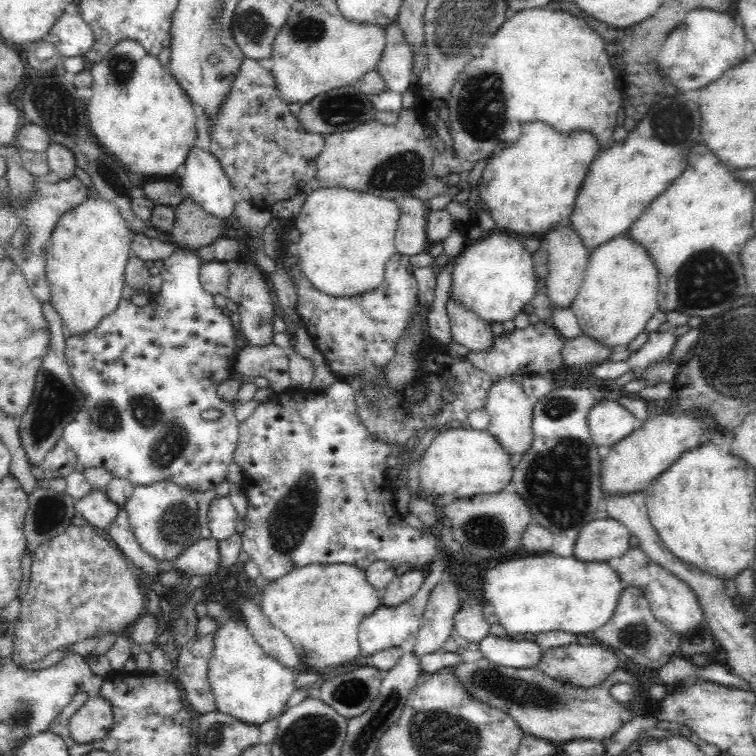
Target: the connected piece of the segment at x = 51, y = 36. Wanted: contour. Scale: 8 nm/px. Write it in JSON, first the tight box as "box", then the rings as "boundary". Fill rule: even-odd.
{"box":[43,12,94,56],"boundary":[[[64,12],[43,41],[51,43],[62,56],[84,56],[94,45],[94,33],[80,14]]]}

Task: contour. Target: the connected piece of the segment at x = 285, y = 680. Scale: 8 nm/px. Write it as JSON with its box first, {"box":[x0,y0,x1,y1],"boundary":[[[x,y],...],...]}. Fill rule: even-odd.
{"box":[208,617,295,726],"boundary":[[[230,617],[224,624],[220,623],[212,635],[214,635],[215,642],[212,659],[208,665],[208,680],[215,696],[217,711],[256,726],[264,724],[267,720],[276,720],[295,689],[295,673],[264,653],[264,649],[246,627],[245,621]]]}

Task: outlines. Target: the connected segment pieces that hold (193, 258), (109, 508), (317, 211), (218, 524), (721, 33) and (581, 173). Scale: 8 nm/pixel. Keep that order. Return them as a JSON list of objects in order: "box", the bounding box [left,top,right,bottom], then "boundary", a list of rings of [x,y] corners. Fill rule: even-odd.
[{"box":[61,247,248,492],"boundary":[[[179,247],[163,259],[163,265],[159,274],[162,276],[162,286],[151,298],[145,307],[132,306],[130,300],[121,299],[118,308],[104,316],[100,324],[84,336],[68,336],[66,338],[64,355],[68,363],[69,372],[76,384],[84,395],[84,404],[82,410],[76,414],[74,421],[63,430],[61,439],[63,439],[72,448],[77,455],[77,461],[81,462],[85,469],[92,467],[104,467],[112,473],[113,477],[129,480],[133,485],[150,485],[160,482],[160,480],[169,480],[174,484],[179,484],[182,488],[189,491],[204,492],[212,489],[216,484],[222,483],[226,479],[228,464],[233,462],[233,455],[237,448],[239,440],[238,428],[241,424],[236,419],[233,404],[230,401],[221,400],[217,394],[219,385],[232,378],[236,355],[248,346],[248,341],[244,338],[241,329],[235,330],[230,317],[222,312],[222,308],[214,303],[213,295],[204,290],[199,279],[199,268],[202,261],[195,251],[180,249]],[[209,409],[218,409],[224,416],[217,421],[206,421],[202,418],[202,413]]]},{"box":[74,489,122,533],"boundary":[[[92,489],[86,496],[76,499],[74,504],[77,515],[82,516],[88,525],[101,533],[106,532],[122,509],[122,506],[112,502],[107,491],[102,489]]]},{"box":[283,186,398,296],"boundary":[[[343,186],[318,187],[307,195],[292,225],[300,232],[298,243],[283,241],[283,254],[296,256],[297,267],[316,290],[328,296],[358,296],[373,291],[384,280],[386,262],[397,253],[398,201]]]},{"box":[208,496,239,542],"boundary":[[[216,496],[210,503],[209,509],[208,525],[212,538],[222,542],[236,533],[239,517],[229,497]]]},{"box":[657,8,747,90],"boundary":[[[698,8],[688,12],[686,20],[670,32],[664,46],[657,52],[657,72],[668,77],[678,90],[698,90],[718,80],[728,68],[745,60],[744,44],[747,37],[737,17],[714,10]]]},{"box":[445,121,600,238],"boundary":[[[540,121],[522,125],[518,140],[507,143],[506,148],[491,156],[476,187],[480,190],[480,202],[470,215],[465,203],[450,201],[445,209],[451,216],[453,228],[466,234],[472,225],[478,224],[478,214],[488,208],[495,220],[496,229],[522,238],[546,234],[561,221],[568,220],[575,207],[583,180],[600,152],[596,139],[585,130],[572,134],[560,134],[555,128]]]}]

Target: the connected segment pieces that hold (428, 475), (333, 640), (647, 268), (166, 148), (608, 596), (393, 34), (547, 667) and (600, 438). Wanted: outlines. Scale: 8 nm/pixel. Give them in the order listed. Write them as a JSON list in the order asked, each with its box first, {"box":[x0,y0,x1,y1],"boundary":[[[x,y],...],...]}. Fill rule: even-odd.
[{"box":[418,424,512,499],"boundary":[[[453,424],[439,430],[431,446],[424,452],[419,463],[418,480],[423,497],[434,499],[442,494],[454,494],[455,498],[466,498],[510,488],[512,474],[510,455],[487,429],[468,430]]]},{"box":[260,563,381,670],"boundary":[[[314,563],[304,567],[294,567],[284,576],[262,583],[260,610],[268,617],[270,624],[281,630],[300,654],[307,670],[324,670],[354,660],[361,651],[359,647],[359,624],[370,616],[381,604],[378,590],[366,578],[365,571],[351,564]]]},{"box":[571,233,659,347],"boundary":[[[622,233],[589,254],[588,266],[571,309],[580,330],[604,346],[627,347],[644,332],[652,314],[659,310],[659,276],[656,265],[635,240]]]},{"box":[87,40,197,176],"boundary":[[[122,40],[119,44],[116,44],[109,52],[96,64],[92,65],[91,73],[93,76],[93,90],[92,98],[87,103],[87,117],[89,120],[88,127],[90,132],[97,138],[99,146],[104,148],[110,156],[114,156],[116,160],[119,160],[120,166],[124,170],[128,170],[130,174],[136,174],[136,176],[170,176],[175,172],[180,172],[184,161],[188,158],[188,152],[192,150],[192,147],[197,145],[197,133],[196,133],[196,116],[192,109],[192,103],[186,94],[186,91],[178,84],[178,81],[171,75],[168,66],[160,65],[160,61],[156,56],[148,55],[148,51],[134,40]]]},{"box":[482,554,623,635],"boundary":[[[544,554],[499,562],[482,580],[482,595],[507,634],[531,635],[548,631],[589,634],[613,615],[623,584],[618,573],[604,562],[580,562],[574,555]]]},{"box":[376,22,414,94],"boundary":[[[397,22],[386,28],[385,45],[376,66],[388,89],[402,94],[412,88],[412,66],[414,66],[414,49],[406,42],[406,38]]]},{"box":[538,642,622,687],"boundary":[[[595,642],[593,645],[568,644],[558,648],[542,648],[543,656],[538,662],[538,669],[550,675],[553,679],[560,679],[564,683],[580,687],[591,687],[600,684],[608,675],[612,674],[622,664],[614,649]]]},{"box":[587,400,636,447],"boundary":[[[604,400],[596,404],[588,414],[587,422],[594,443],[614,447],[636,429],[636,417],[620,405],[618,400]]]}]

